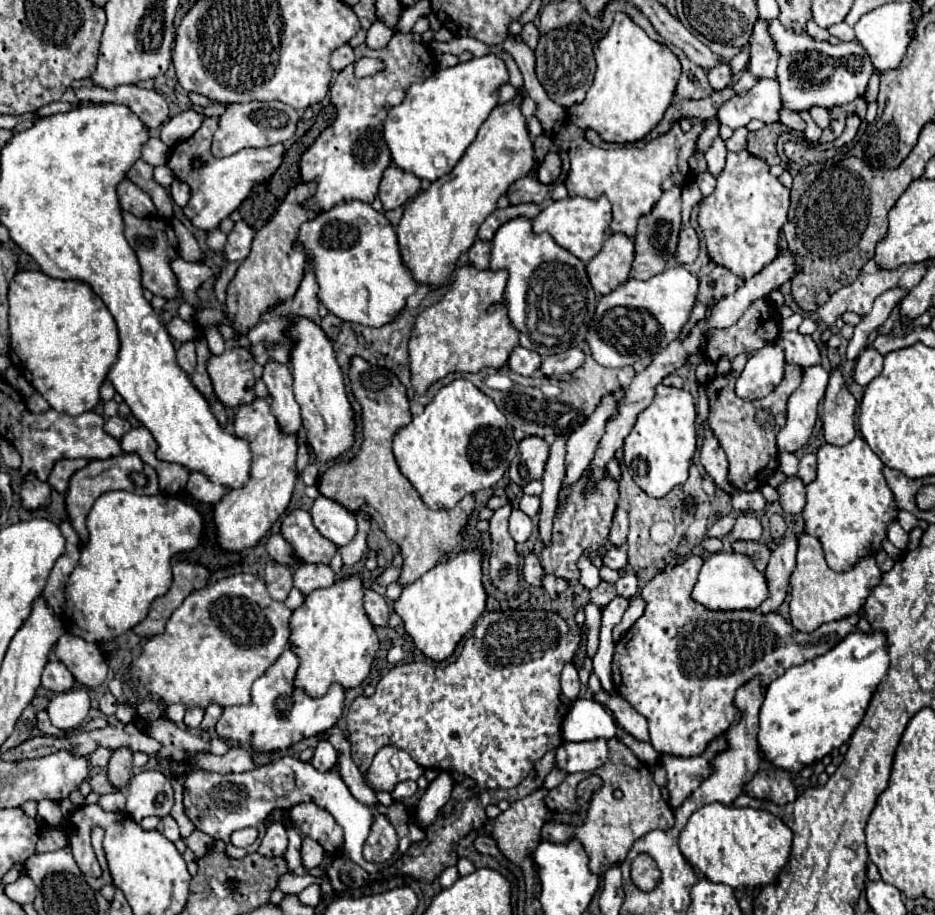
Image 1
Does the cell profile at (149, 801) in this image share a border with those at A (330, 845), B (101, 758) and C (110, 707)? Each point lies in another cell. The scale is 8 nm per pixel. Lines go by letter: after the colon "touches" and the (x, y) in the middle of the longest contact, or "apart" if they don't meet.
A: apart
B: apart
C: apart

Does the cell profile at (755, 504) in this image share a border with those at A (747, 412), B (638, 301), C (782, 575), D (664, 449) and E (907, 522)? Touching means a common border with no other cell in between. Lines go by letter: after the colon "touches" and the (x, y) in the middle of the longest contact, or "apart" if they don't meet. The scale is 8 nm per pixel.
A: touches (747, 491)
B: apart
C: apart
D: apart
E: apart

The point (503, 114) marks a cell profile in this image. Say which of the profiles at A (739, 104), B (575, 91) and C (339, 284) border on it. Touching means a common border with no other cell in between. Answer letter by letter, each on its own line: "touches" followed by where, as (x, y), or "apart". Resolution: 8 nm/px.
A: apart
B: apart
C: touches (402, 260)

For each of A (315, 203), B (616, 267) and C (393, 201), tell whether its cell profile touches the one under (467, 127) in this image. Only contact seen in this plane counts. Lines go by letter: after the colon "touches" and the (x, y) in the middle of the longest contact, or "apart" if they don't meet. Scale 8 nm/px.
A: touches (396, 106)
B: apart
C: touches (406, 171)

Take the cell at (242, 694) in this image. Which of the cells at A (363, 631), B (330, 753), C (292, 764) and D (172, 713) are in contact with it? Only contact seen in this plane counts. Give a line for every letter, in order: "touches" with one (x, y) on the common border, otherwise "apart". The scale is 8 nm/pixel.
A: touches (289, 631)
B: apart
C: apart
D: touches (178, 704)

